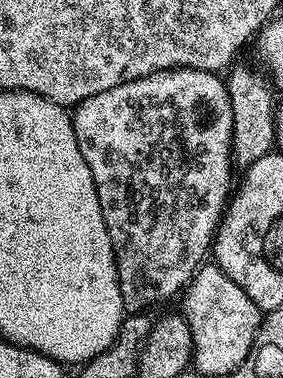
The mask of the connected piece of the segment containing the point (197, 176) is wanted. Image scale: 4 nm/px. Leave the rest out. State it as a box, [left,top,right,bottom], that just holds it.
[73,67,233,313]

